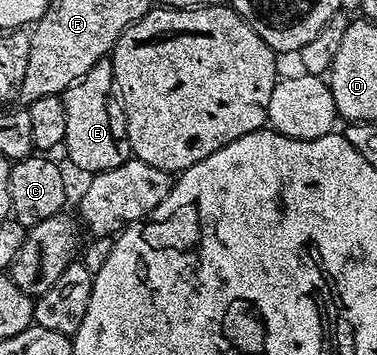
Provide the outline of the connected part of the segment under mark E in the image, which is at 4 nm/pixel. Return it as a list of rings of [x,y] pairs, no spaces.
[[[109,57],[96,60],[85,76],[62,91],[60,97],[65,117],[64,151],[76,169],[87,170],[87,175],[93,176],[120,168],[120,164],[131,158],[126,117],[114,88],[114,63]]]

